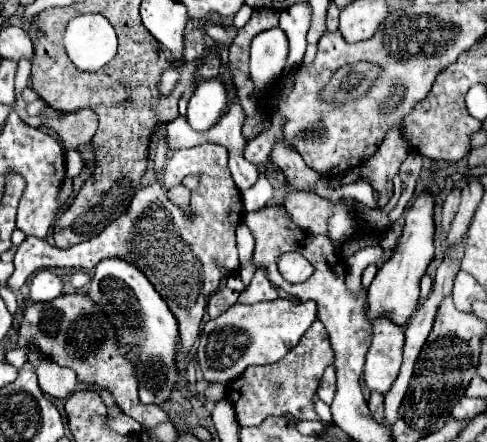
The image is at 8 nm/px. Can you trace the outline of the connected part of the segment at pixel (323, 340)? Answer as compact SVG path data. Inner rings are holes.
M314 321L310 329L300 337L296 349L292 349L284 359L270 365L252 365L236 381L228 383L226 399L234 405L238 425L260 425L270 415L290 413L296 419L320 419L314 413L314 395L320 383L320 377L328 365L332 365L332 349L328 333L320 321Z

